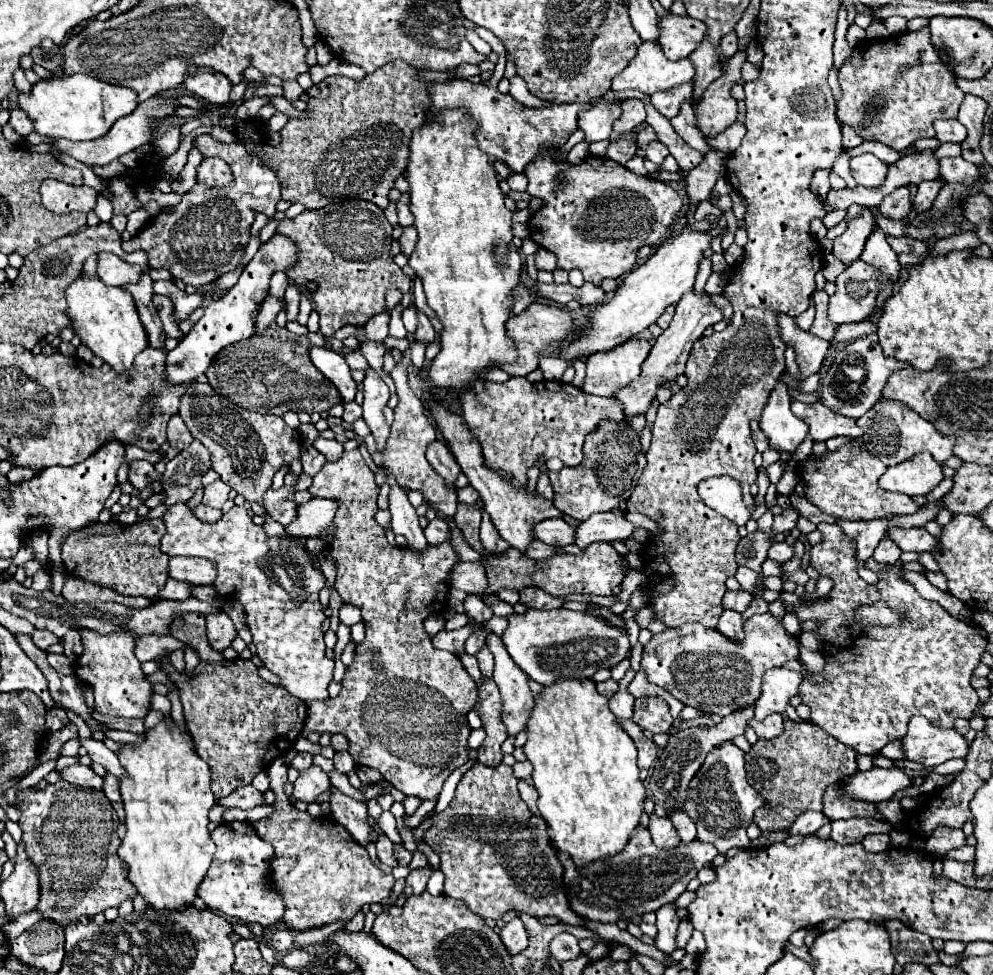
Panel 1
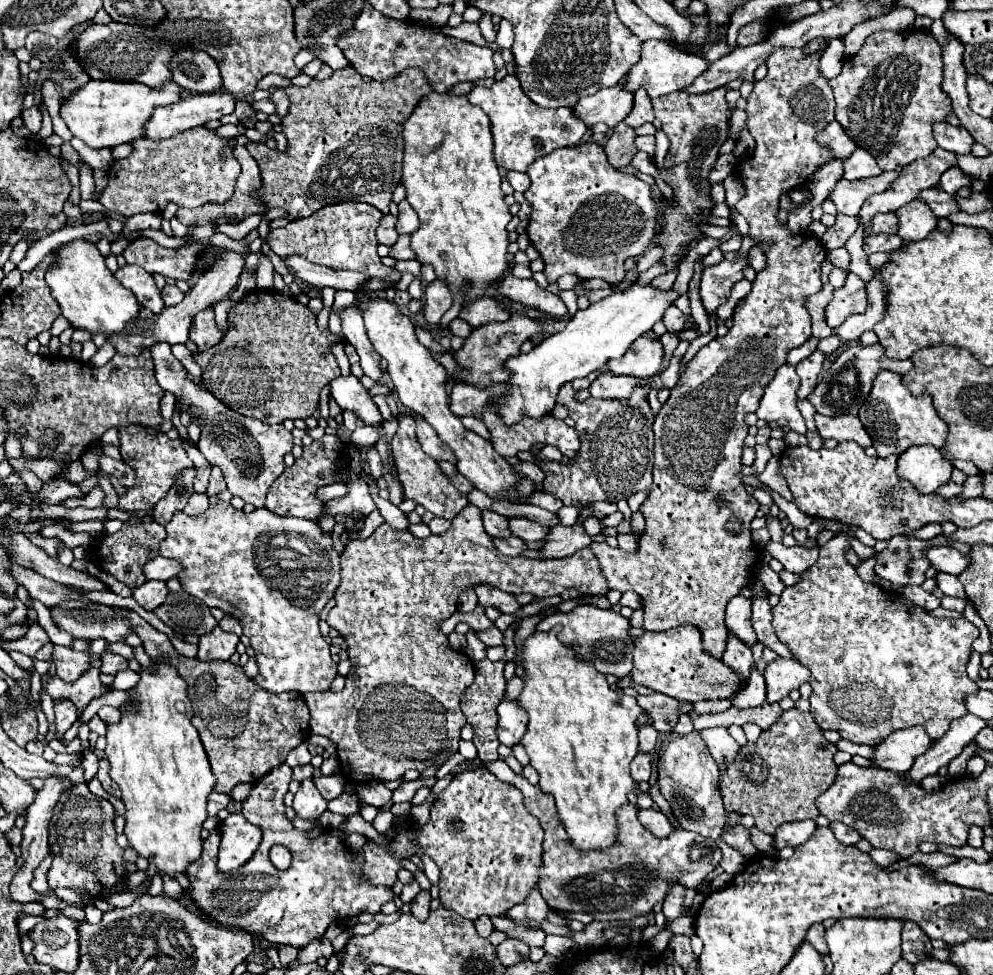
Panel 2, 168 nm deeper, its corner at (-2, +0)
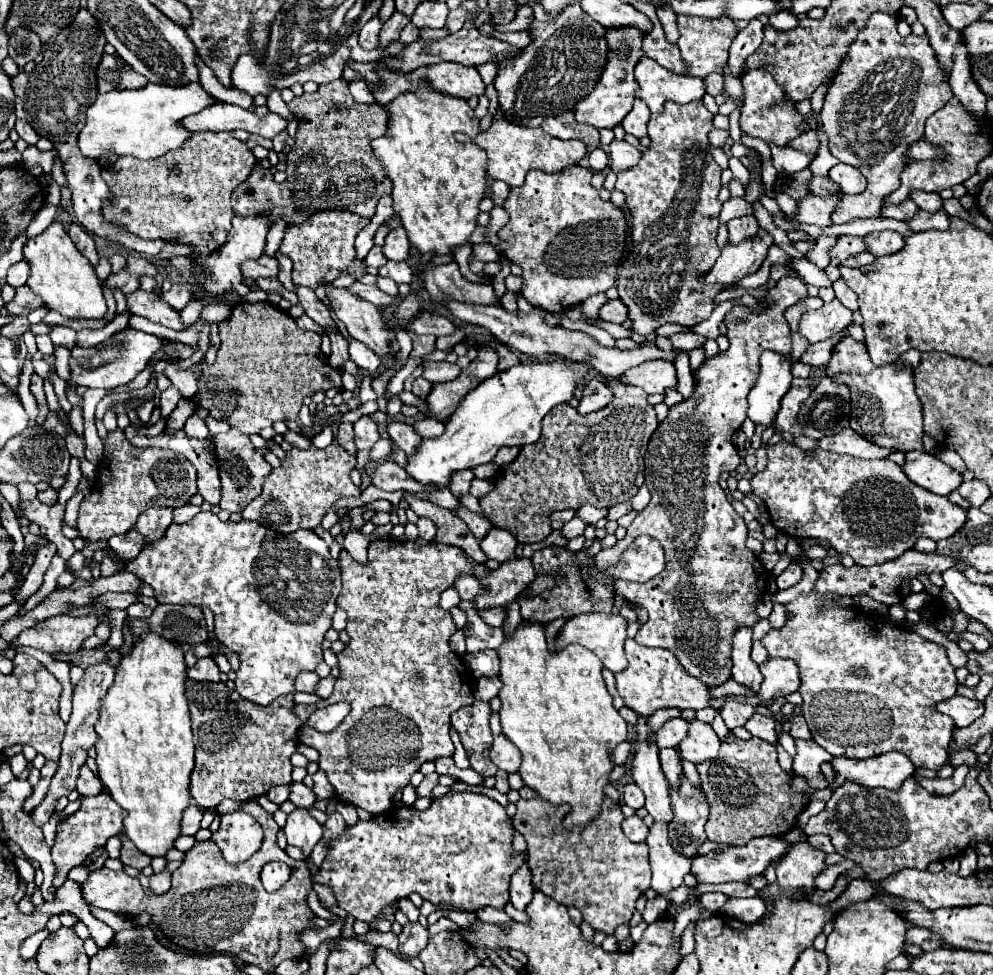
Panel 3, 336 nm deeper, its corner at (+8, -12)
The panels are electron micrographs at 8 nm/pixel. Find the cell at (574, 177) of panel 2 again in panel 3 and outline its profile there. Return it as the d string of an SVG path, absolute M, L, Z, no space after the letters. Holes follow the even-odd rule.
M572 165L544 177L541 174L530 171L522 187L510 189L504 203L510 221L498 231L500 245L496 249L522 267L522 295L532 307L562 313L566 307L614 285L630 225L620 207L600 199L591 185L590 167ZM576 193L584 195L584 199L578 199Z

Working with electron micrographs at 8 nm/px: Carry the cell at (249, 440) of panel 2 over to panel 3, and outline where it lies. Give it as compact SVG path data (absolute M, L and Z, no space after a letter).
M230 429L224 435L210 435L214 441L214 455L220 471L220 483L222 483L222 499L220 499L220 509L228 509L232 513L242 513L242 509L262 493L264 479L272 473L272 465L264 459L264 455L252 445L252 441L238 433L236 429Z

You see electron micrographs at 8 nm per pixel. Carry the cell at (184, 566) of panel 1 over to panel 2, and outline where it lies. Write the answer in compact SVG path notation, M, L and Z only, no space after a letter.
M156 557L144 565L146 581L152 581L152 579L168 581L168 579L176 577L178 573L180 573L180 565L172 559L164 559L164 557Z

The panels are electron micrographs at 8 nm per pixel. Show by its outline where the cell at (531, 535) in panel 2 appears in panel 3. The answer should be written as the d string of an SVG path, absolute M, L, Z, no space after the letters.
M492 527L480 545L490 559L504 563L504 561L516 559L516 543L518 541L516 541L516 537L510 535L510 531Z

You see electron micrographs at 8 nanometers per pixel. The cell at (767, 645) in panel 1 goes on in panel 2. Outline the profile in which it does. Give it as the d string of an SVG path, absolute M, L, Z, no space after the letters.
M682 625L662 633L644 633L634 641L634 669L632 681L644 685L656 693L664 693L678 701L702 701L702 699L730 699L740 687L742 679L722 661L702 651L700 631L692 625Z

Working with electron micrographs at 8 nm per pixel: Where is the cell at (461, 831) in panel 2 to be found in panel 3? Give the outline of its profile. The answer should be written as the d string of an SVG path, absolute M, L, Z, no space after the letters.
M448 793L434 799L426 811L416 811L414 807L394 807L388 813L372 817L370 821L358 821L354 827L348 827L336 841L332 841L322 863L322 871L314 875L314 881L328 885L334 891L338 907L344 909L346 915L366 923L370 923L384 905L410 893L420 893L434 905L452 905L472 913L484 907L504 909L508 903L510 877L528 857L526 851L514 851L514 833L516 829L506 815L506 807L498 801L484 793Z

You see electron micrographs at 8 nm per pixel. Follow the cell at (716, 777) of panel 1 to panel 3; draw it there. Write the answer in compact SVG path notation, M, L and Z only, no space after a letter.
M698 719L690 721L690 733L680 743L682 755L692 763L704 763L708 759L718 757L720 753L720 739L714 729Z

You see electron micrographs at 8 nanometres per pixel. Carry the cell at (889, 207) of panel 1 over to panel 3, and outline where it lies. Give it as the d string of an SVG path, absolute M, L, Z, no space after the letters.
M842 235L838 237L838 243L832 247L830 255L832 255L832 265L840 265L844 259L854 257L858 253L866 251L866 243L864 237L854 237L854 235Z

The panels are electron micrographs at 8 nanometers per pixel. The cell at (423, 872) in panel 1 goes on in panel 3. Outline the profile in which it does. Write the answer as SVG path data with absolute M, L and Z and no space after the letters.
M408 923L404 925L398 939L400 939L400 953L416 957L428 943L428 929L422 927L420 923Z

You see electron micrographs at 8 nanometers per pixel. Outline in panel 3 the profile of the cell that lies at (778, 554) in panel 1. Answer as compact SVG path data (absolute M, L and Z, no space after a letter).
M790 563L790 565L776 577L776 585L778 585L778 589L792 587L800 577L802 577L802 569L800 569L800 565L798 565L798 563Z

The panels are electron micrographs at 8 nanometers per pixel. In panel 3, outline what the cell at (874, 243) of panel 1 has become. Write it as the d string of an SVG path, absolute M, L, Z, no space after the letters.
M848 329L832 335L832 337L826 339L826 341L818 341L818 343L814 343L814 345L808 345L808 349L806 349L806 353L802 355L800 361L802 361L802 363L808 363L808 365L814 365L814 367L826 365L826 363L830 361L830 357L832 357L834 347L836 347L836 345L842 341L842 337L846 337L846 335L848 335Z

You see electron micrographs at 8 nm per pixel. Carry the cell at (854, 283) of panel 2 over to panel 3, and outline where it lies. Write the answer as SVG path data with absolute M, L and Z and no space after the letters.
M838 299L822 305L816 311L810 311L800 321L800 333L810 341L818 343L826 337L842 331L852 323L852 311L844 307Z

